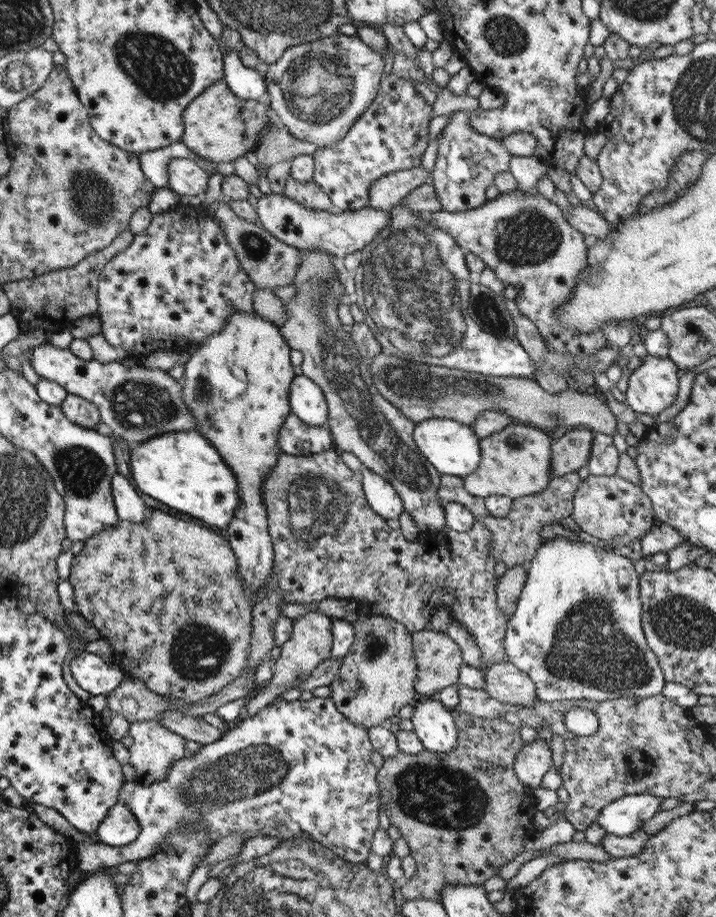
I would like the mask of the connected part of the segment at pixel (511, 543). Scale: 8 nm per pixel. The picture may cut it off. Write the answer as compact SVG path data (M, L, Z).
M576 472L550 478L547 488L543 492L539 492L538 496L521 496L521 498L512 499L511 508L504 517L483 515L478 518L490 535L489 556L493 558L493 561L503 562L506 568L521 566L526 573L537 548L545 542L538 537L538 533L541 533L543 526L558 524L561 518L570 516L571 499L579 486L579 482L581 480Z

